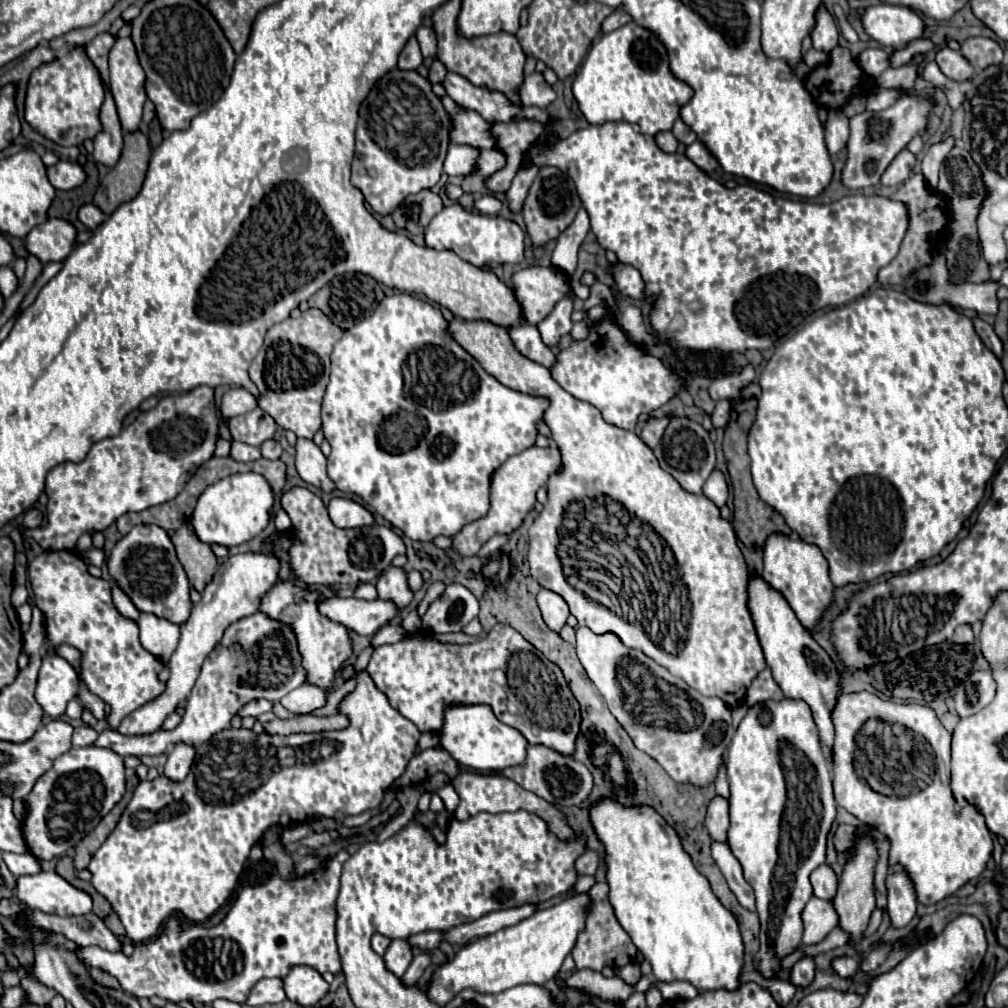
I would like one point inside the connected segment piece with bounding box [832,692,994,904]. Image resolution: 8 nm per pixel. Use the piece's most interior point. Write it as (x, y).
(891, 763)

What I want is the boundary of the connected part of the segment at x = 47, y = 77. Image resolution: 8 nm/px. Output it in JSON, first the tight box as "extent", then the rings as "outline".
{"extent":[26,46,104,146],"outline":[[[80,46],[72,48],[66,56],[44,64],[32,72],[26,92],[26,120],[42,136],[62,144],[80,146],[86,138],[94,138],[102,126],[98,108],[104,100],[104,86],[96,66],[88,60]]]}

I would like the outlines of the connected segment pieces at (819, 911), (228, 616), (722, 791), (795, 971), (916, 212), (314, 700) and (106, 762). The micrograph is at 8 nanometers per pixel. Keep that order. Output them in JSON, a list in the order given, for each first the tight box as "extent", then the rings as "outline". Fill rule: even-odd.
[{"extent":[802,896,838,944],"outline":[[[814,896],[806,904],[806,908],[802,912],[802,920],[804,920],[802,944],[816,944],[832,928],[838,926],[838,914],[836,914],[832,902],[820,900],[820,898],[814,898]]]},{"extent":[118,552,280,736],"outline":[[[244,552],[228,556],[220,568],[216,570],[212,582],[204,588],[202,600],[192,606],[192,612],[184,624],[180,624],[180,642],[174,650],[172,658],[168,660],[170,678],[166,680],[166,688],[160,696],[146,702],[146,706],[140,706],[132,714],[128,714],[122,724],[118,726],[118,732],[124,736],[144,736],[152,734],[162,728],[162,722],[168,714],[172,714],[180,702],[184,702],[198,678],[198,668],[202,666],[204,658],[214,650],[214,646],[220,642],[224,630],[236,622],[238,618],[252,616],[258,612],[258,596],[264,596],[270,586],[276,582],[280,570],[280,560],[274,552]]]},{"extent":[716,766,730,798],"outline":[[[722,766],[722,772],[718,774],[718,780],[716,780],[716,794],[722,796],[722,798],[730,798],[730,790],[728,790],[728,780],[726,780],[726,768]]]},{"extent":[790,956,814,986],"outline":[[[802,956],[794,966],[792,966],[792,972],[790,972],[790,980],[796,984],[796,986],[808,986],[814,978],[814,958],[810,956]]]},{"extent":[878,174,950,286],"outline":[[[916,174],[910,180],[906,180],[890,198],[892,200],[902,200],[902,202],[908,204],[910,226],[908,226],[906,238],[904,238],[904,242],[900,246],[898,256],[888,266],[884,266],[878,272],[878,282],[884,284],[884,286],[898,286],[898,284],[902,284],[902,280],[914,268],[920,268],[922,264],[928,264],[930,262],[934,240],[948,228],[948,218],[950,216],[948,216],[948,206],[944,202],[944,198],[940,194],[934,194],[930,188],[926,188],[926,180],[924,180],[922,174]]]},{"extent":[280,682,326,714],"outline":[[[304,682],[294,689],[294,692],[284,696],[280,700],[280,704],[294,714],[312,714],[314,710],[326,706],[326,694],[318,686]]]},{"extent":[22,748,124,862],"outline":[[[70,748],[54,766],[42,774],[26,796],[26,818],[22,822],[24,840],[32,856],[40,862],[70,854],[98,822],[120,802],[124,794],[124,762],[108,748]]]}]

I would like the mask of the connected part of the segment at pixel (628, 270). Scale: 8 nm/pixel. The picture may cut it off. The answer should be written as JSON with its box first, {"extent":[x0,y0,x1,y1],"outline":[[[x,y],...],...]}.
{"extent":[610,264,644,300],"outline":[[[614,264],[610,272],[614,276],[614,282],[618,284],[618,290],[624,296],[632,296],[634,300],[644,300],[644,280],[636,268],[626,264]]]}

